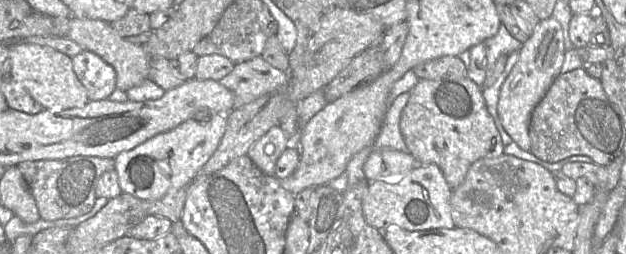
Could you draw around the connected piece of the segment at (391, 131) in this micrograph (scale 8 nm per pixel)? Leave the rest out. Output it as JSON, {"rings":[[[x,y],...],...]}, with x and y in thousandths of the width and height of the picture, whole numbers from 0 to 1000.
{"rings":[[[653,362],[641,366],[621,413],[609,508],[594,563],[593,598],[612,583],[652,598],[637,504],[637,480],[641,441],[653,390],[653,374]]]}

